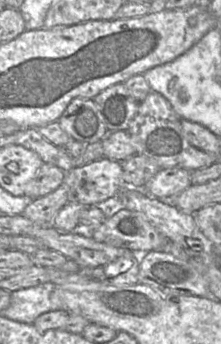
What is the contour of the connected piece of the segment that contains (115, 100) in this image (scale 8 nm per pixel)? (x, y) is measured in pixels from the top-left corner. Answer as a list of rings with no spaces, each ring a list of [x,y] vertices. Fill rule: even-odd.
[[[124,83],[106,88],[93,100],[104,117],[108,133],[127,131],[139,107],[139,103],[129,93]]]

